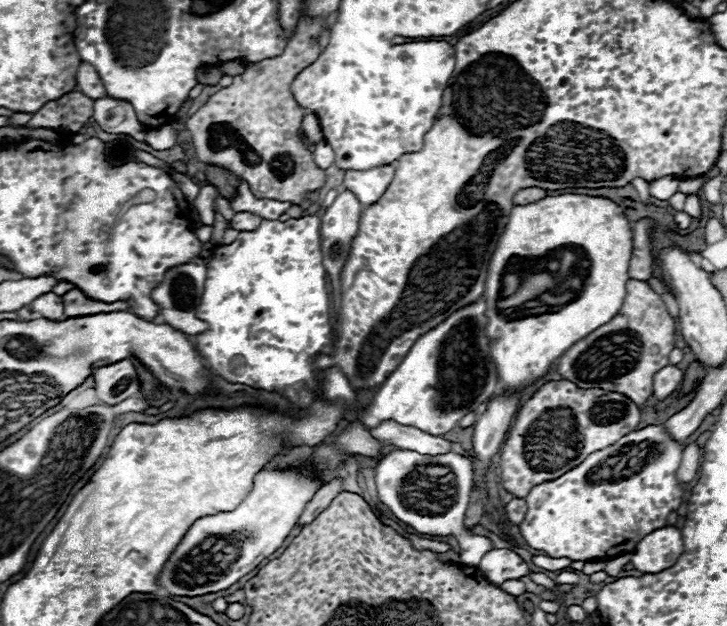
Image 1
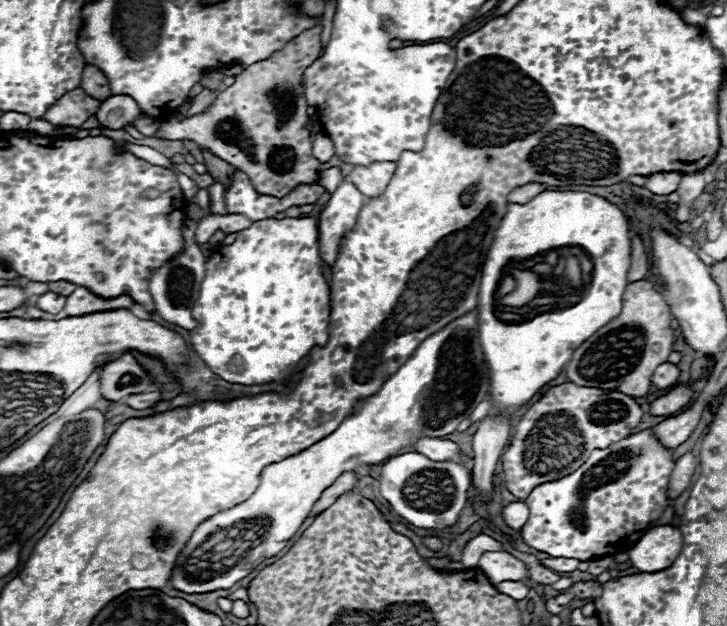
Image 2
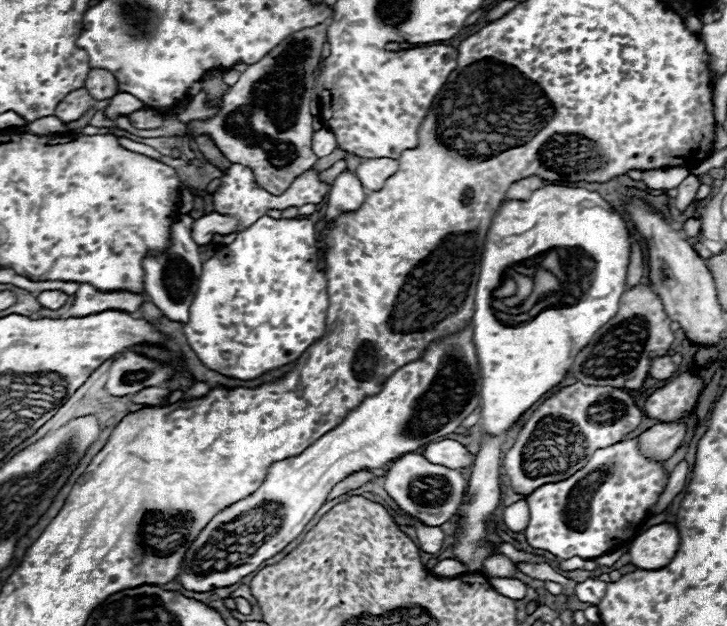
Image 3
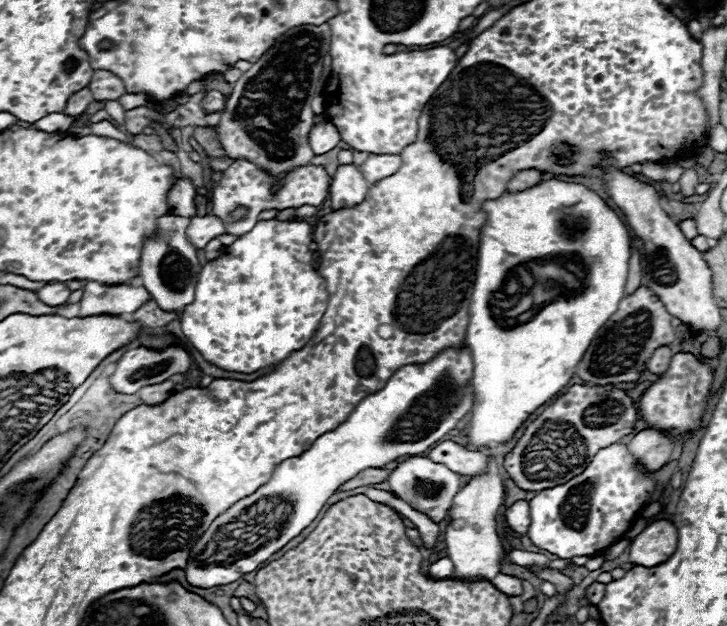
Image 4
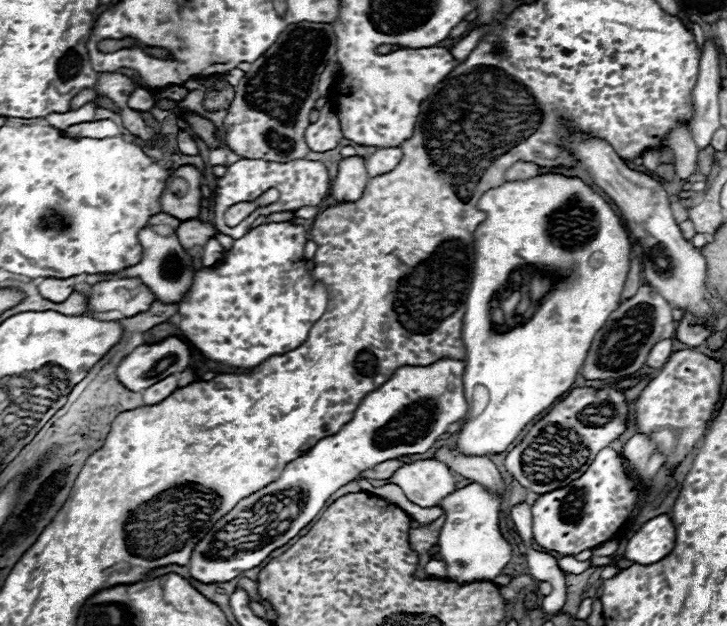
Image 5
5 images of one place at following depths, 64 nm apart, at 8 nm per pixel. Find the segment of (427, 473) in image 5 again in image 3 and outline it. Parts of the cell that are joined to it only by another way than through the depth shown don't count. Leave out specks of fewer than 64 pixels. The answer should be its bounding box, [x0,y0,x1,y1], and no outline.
[384,454,466,526]

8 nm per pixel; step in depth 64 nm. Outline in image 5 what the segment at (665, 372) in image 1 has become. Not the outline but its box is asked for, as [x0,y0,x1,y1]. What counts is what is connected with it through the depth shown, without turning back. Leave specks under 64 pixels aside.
[646,340,672,368]

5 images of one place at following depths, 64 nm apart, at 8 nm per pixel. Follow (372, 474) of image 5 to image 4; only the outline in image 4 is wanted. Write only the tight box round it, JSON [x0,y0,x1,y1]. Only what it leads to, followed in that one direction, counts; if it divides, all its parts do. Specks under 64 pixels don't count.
[340,468,392,490]

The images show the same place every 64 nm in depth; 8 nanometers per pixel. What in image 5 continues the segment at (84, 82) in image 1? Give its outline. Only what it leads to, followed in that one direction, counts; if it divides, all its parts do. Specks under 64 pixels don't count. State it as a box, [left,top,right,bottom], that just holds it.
[94,74,136,108]

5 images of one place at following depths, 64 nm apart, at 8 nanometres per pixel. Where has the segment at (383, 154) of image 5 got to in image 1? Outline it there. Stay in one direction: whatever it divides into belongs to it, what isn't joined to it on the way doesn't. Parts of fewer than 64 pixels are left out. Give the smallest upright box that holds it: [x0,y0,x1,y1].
[342,164,394,206]

